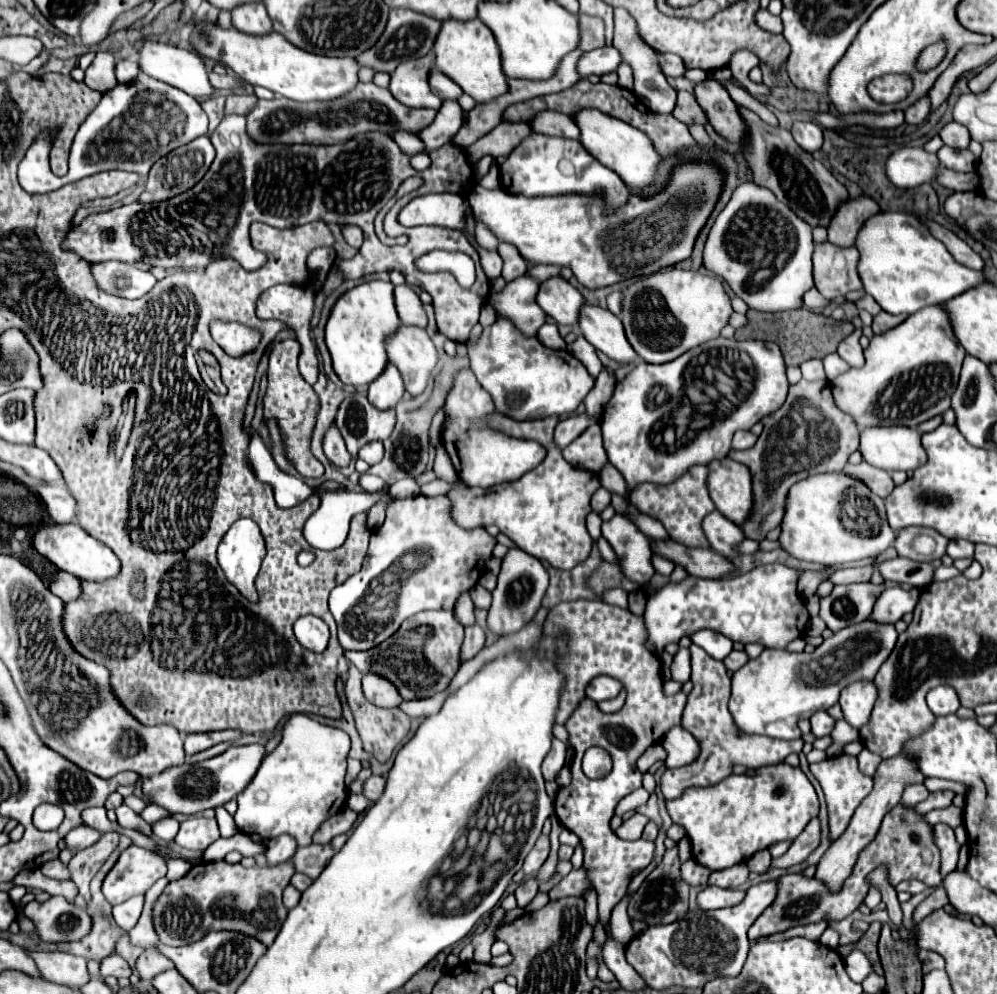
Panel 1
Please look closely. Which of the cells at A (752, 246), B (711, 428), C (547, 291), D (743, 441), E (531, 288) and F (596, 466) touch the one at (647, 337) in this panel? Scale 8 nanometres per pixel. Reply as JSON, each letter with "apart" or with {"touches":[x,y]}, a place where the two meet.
{"A":{"touches":[714,276]},"B":{"touches":[680,356]},"C":"apart","D":"apart","E":"apart","F":"apart"}

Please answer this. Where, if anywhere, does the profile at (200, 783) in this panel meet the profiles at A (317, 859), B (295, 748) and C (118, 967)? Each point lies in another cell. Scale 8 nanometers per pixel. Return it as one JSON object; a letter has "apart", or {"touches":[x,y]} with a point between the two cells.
{"A":"apart","B":{"touches":[252,776]},"C":"apart"}

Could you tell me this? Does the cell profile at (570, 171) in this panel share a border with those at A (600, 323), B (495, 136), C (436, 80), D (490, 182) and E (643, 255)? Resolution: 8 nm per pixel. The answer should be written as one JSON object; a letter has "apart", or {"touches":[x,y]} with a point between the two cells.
{"A":"apart","B":{"touches":[519,143]},"C":"apart","D":{"touches":[499,177]},"E":{"touches":[571,193]}}

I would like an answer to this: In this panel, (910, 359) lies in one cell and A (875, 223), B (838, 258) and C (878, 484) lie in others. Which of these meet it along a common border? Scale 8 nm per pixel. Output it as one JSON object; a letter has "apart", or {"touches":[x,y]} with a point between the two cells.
{"A":{"touches":[925,306]},"B":"apart","C":"apart"}

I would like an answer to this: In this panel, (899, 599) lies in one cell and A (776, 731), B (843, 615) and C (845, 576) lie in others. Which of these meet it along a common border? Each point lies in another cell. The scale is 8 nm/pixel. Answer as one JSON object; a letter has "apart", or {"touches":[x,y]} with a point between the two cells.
{"A":{"touches":[880,623]},"B":{"touches":[876,600]},"C":"apart"}

